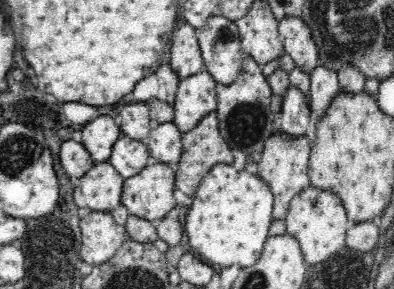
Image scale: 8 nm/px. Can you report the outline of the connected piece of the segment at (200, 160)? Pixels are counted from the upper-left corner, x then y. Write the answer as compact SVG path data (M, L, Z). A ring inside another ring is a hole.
M210 112L205 115L194 129L182 135L183 152L179 161L179 168L175 173L175 189L180 189L182 193L193 197L194 193L202 181L202 177L216 165L216 163L232 164L234 158L232 149L226 144L221 132L219 131L219 121L217 112Z

